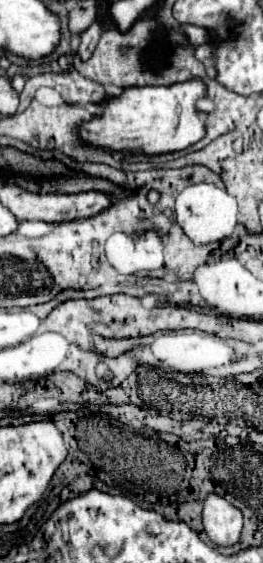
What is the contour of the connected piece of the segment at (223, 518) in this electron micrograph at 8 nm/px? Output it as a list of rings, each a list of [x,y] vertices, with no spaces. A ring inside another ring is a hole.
[[[208,494],[202,510],[204,530],[218,546],[232,546],[242,532],[242,512],[218,494]]]

